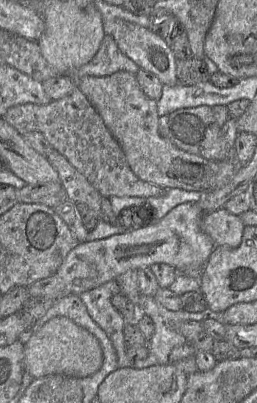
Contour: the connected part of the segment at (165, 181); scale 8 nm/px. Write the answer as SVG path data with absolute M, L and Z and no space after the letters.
M118 71L105 77L83 76L77 79L77 86L101 116L139 179L164 189L206 192L223 187L237 173L240 165L235 159L208 160L183 151L162 137L158 130L157 101L143 93L132 73Z

